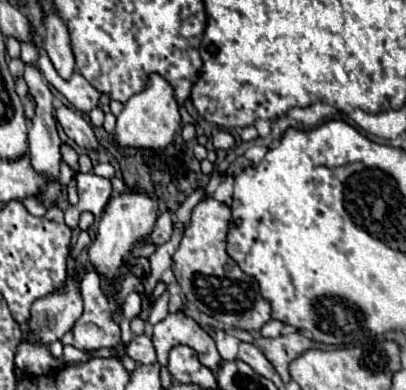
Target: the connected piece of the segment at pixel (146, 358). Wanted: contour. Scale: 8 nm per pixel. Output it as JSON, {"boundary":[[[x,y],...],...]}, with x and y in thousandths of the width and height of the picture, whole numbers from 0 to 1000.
{"boundary":[[[367,851],[347,856],[347,862],[328,862],[328,872],[313,892],[303,882],[293,882],[283,897],[288,897],[288,913],[313,903],[342,933],[387,933],[387,908],[382,908],[377,872],[372,872]]]}

